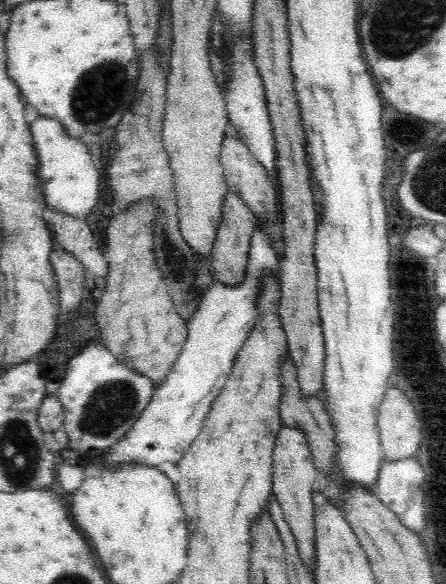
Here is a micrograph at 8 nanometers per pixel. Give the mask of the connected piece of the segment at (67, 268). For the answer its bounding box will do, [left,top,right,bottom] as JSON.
[49,250,84,313]

